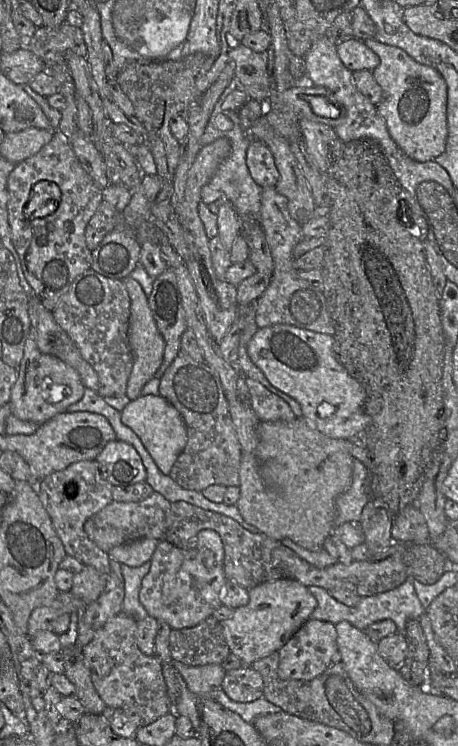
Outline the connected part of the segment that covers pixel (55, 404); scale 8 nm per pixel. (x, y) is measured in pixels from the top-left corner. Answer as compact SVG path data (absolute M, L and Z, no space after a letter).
M37 296L29 299L28 313L31 322L29 337L24 347L24 355L18 367L18 377L9 401L13 415L22 421L42 425L57 414L67 412L84 395L85 387L78 372L61 359L40 352L37 346Z

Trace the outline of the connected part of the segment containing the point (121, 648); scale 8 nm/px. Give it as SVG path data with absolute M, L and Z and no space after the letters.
M121 612L109 619L82 650L85 666L89 669L93 685L109 707L121 710L138 728L147 726L158 718L174 712L162 673L162 663L156 655L143 654L136 643L137 621Z

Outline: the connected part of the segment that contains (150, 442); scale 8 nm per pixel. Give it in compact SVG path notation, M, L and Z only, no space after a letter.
M140 395L131 400L120 414L122 423L140 438L159 470L169 475L187 443L186 426L178 410L160 395Z

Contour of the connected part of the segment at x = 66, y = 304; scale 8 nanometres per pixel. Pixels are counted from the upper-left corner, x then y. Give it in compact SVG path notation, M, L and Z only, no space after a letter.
M92 269L77 276L52 311L57 324L76 344L81 356L96 371L101 397L125 396L133 368L128 341L130 299L122 280L104 277Z

